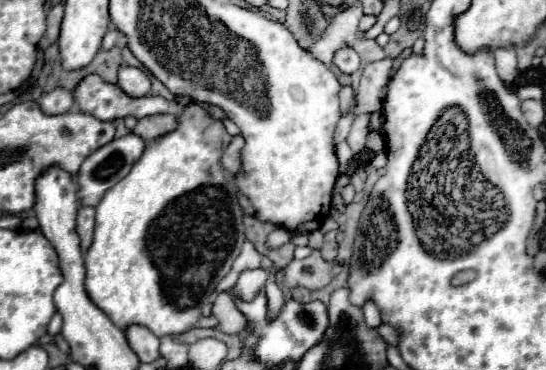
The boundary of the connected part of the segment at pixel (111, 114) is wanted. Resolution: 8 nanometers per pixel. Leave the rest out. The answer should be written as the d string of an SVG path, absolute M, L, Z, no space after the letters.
M91 73L87 75L85 79L81 79L77 83L77 87L73 89L73 95L75 95L75 105L79 111L83 113L89 113L89 115L95 115L99 121L115 121L115 119L125 119L125 117L147 117L147 115L155 115L155 113L171 113L171 115L179 115L181 113L181 107L175 107L171 105L167 99L163 97L141 97L141 99L135 99L135 97L129 97L125 91L121 91L117 85L113 83L107 83L103 81L99 75Z

